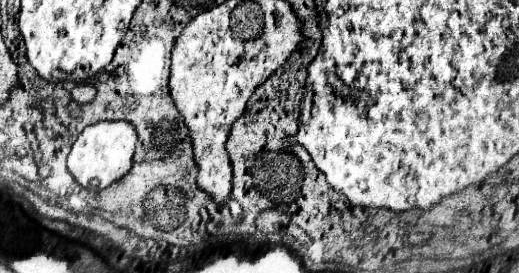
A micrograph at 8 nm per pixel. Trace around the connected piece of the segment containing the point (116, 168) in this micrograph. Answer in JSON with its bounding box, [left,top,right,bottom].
[68,121,136,191]

